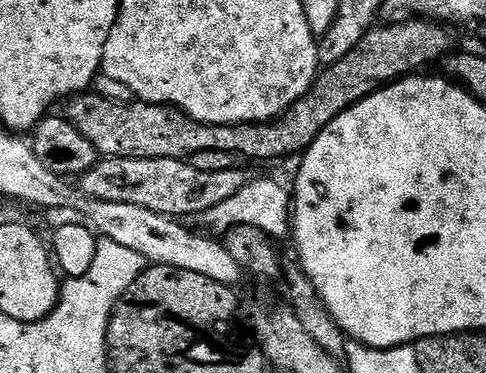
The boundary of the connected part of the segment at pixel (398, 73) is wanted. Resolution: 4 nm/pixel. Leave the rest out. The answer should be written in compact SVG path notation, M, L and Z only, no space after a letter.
M400 18L395 22L377 23L346 54L346 58L338 58L338 62L327 65L317 75L316 81L312 83L304 96L298 98L277 119L269 120L262 124L207 124L198 122L187 116L180 108L173 108L171 104L146 104L143 102L124 103L112 101L110 98L102 97L99 93L89 90L73 95L63 105L63 115L86 138L90 138L92 145L96 147L101 157L107 158L174 158L175 160L188 160L194 154L202 154L202 150L222 150L222 154L230 154L237 158L245 156L248 160L280 160L283 156L296 156L308 151L318 134L338 114L342 114L350 106L354 106L359 100L365 100L369 94L377 88L399 80L411 73L420 70L423 64L433 64L439 61L453 47L451 27L445 26L437 21L427 18Z

